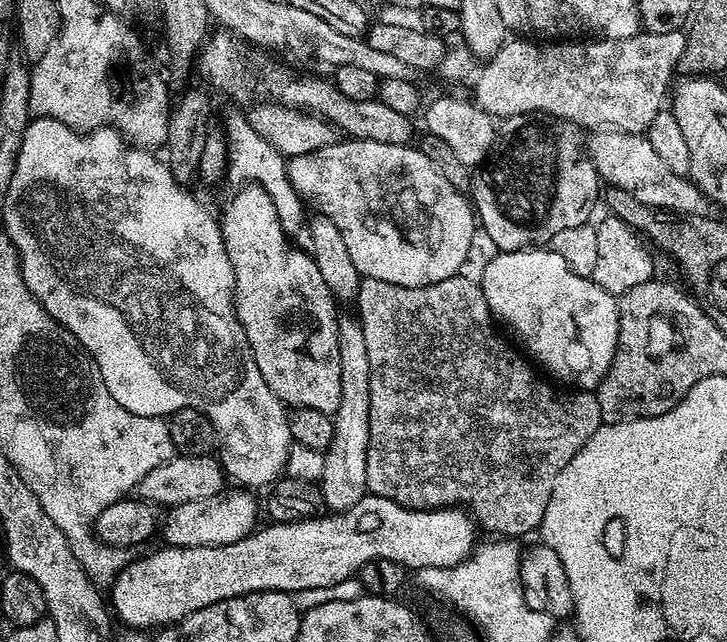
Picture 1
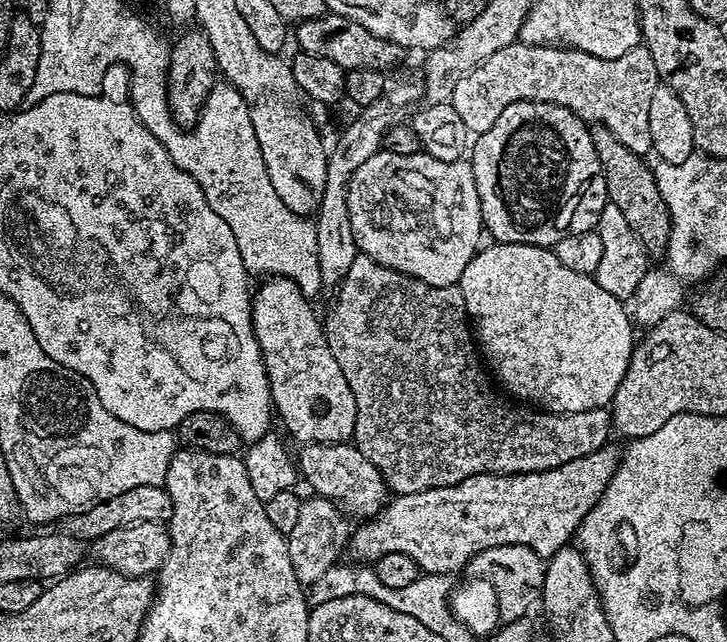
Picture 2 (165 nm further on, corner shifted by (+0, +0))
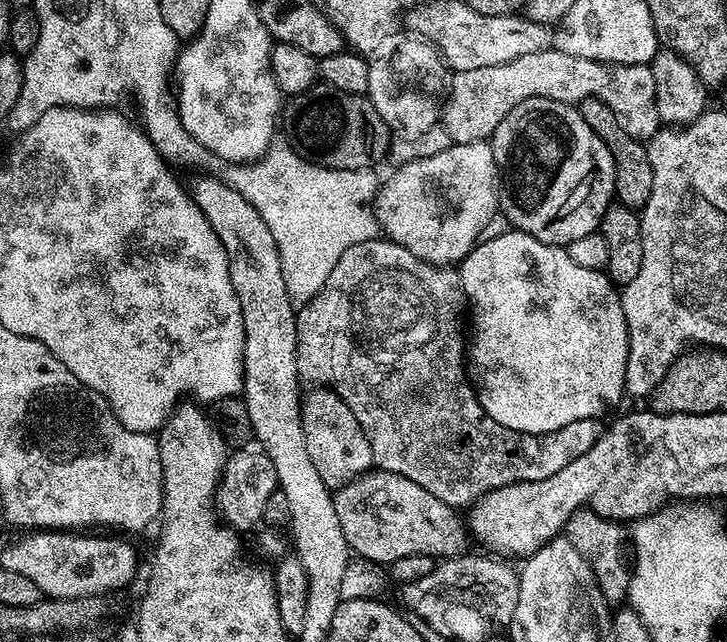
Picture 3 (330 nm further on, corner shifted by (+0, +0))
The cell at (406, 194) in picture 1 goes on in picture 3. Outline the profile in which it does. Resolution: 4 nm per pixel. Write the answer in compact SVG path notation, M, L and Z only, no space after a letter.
M479 140L473 144L452 144L446 150L442 150L442 154L433 154L431 158L418 158L414 162L406 162L405 164L393 167L393 172L388 177L383 177L382 183L376 190L376 220L380 223L381 233L387 239L392 240L398 246L406 246L406 250L410 250L410 254L414 254L416 259L425 260L428 264L438 264L441 266L456 266L460 261L464 260L472 253L478 241L481 239L482 233L487 229L490 218L494 218L498 214L498 169L494 162L494 154L492 153L492 145L488 140Z

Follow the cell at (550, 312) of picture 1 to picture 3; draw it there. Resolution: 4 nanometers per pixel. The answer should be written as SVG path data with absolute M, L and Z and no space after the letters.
M515 230L506 231L498 238L481 239L472 253L460 261L458 271L467 303L476 304L477 308L477 312L473 316L471 313L470 316L470 372L474 377L476 396L480 400L482 410L490 418L494 418L498 426L506 426L510 430L525 432L531 436L541 436L547 432L562 430L570 426L570 422L578 422L582 418L595 420L603 417L602 414L607 408L612 408L620 399L625 399L624 379L628 357L626 318L617 285L613 284L604 272L585 270L584 267L578 266L578 262L570 258L567 247L547 244L530 234Z

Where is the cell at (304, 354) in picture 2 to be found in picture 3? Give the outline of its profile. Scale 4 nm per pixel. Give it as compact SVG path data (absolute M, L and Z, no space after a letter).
M324 386L313 387L309 392L312 393L303 397L300 406L300 421L306 434L306 450L314 461L318 474L322 474L322 482L335 490L373 467L370 442L362 426L358 426L354 410L350 410L350 406L342 402L337 392Z

